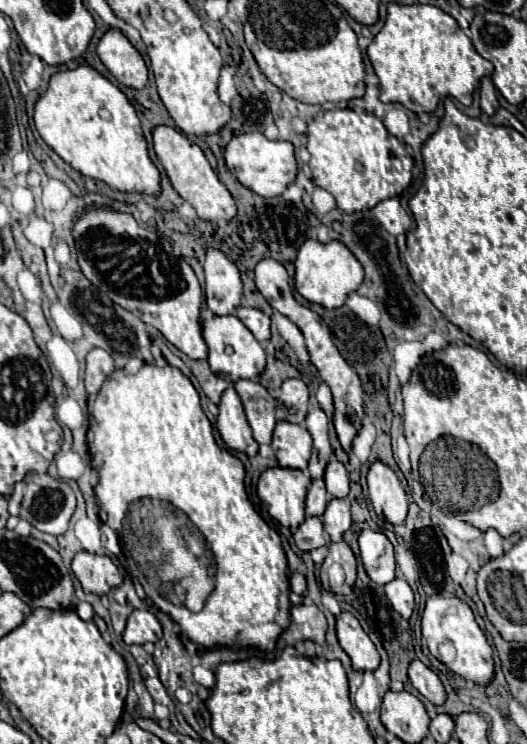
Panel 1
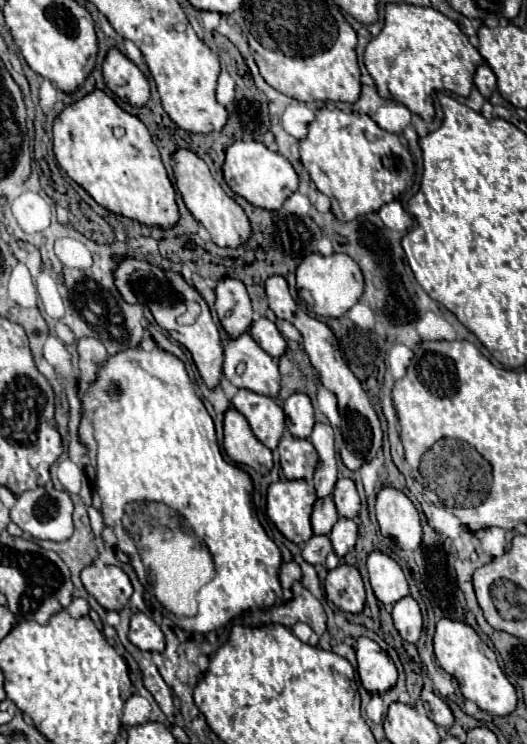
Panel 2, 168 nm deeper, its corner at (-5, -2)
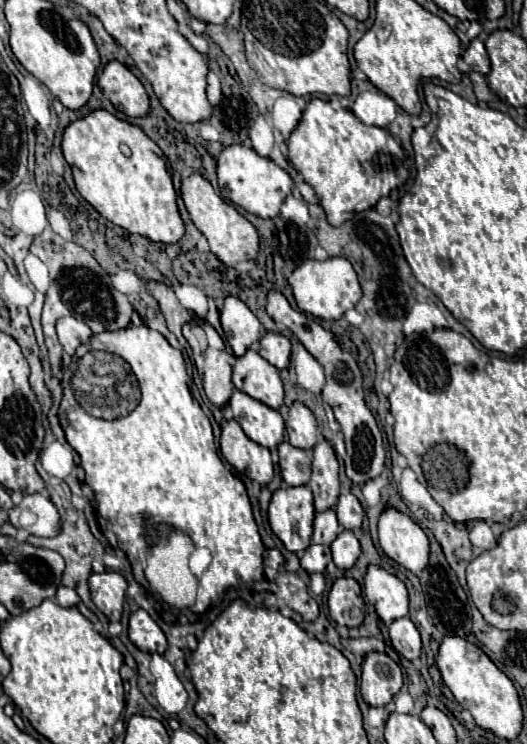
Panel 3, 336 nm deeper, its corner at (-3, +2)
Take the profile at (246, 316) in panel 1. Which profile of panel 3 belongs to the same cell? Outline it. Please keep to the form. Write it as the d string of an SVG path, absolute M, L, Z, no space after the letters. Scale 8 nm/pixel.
M266 331L258 341L258 353L276 369L284 369L290 363L290 347L290 339L274 331Z

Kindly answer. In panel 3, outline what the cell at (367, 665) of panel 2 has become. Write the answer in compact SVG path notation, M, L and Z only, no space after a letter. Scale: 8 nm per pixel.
M370 651L362 661L360 693L372 707L384 707L402 687L402 671L386 653Z

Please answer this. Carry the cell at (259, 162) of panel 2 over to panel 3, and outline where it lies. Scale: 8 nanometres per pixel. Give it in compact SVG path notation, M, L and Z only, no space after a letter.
M228 145L218 157L220 195L258 217L274 219L280 213L282 201L290 195L292 185L294 185L292 177L282 167L278 167L272 159L258 155L252 147Z

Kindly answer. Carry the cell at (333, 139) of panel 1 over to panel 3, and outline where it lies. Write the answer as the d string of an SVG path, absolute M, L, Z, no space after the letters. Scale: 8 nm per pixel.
M312 99L288 139L288 155L320 199L330 225L342 225L348 213L372 209L382 197L382 173L406 169L406 155L382 127L364 125L350 109L334 111L328 101Z

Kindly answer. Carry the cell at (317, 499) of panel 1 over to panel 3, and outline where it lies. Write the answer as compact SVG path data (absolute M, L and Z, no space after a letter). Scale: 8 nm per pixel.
M326 509L326 511L318 511L314 517L314 535L312 541L314 543L326 543L330 545L334 541L334 535L338 535L340 523L336 519L334 509Z

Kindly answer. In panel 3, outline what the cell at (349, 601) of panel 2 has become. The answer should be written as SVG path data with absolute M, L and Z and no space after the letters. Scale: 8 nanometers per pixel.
M352 577L336 579L328 593L328 609L338 625L358 627L366 615L366 605L358 581Z

